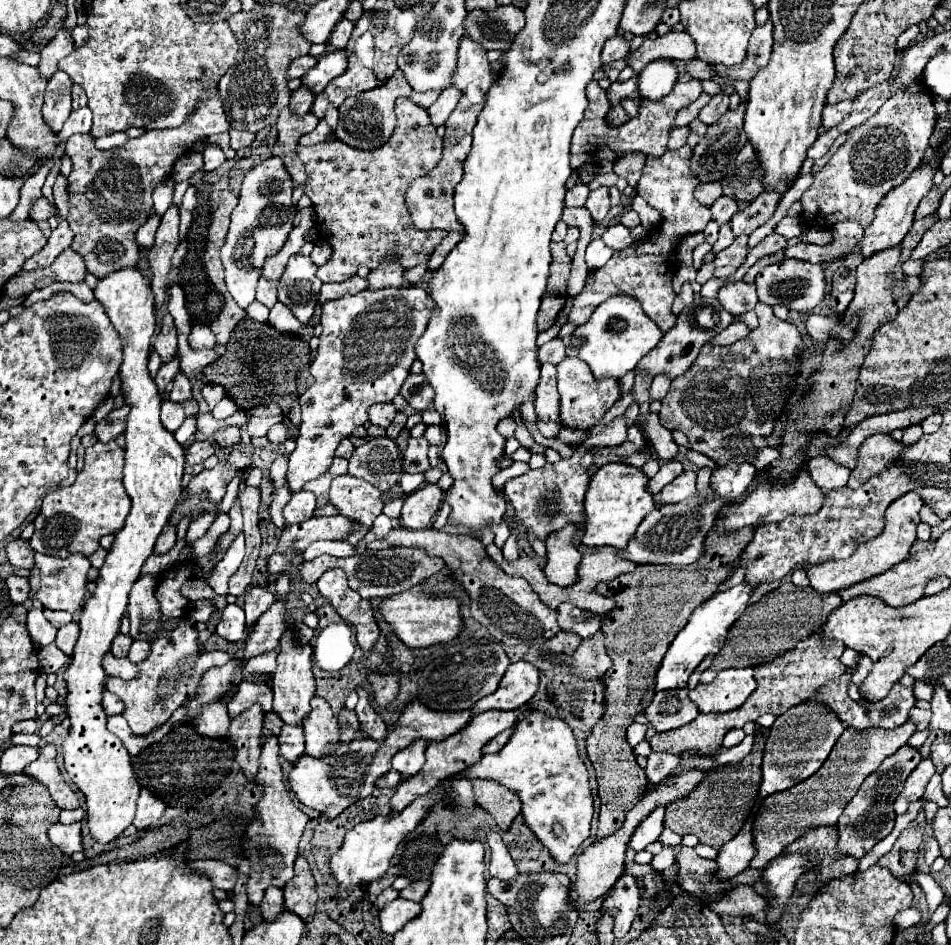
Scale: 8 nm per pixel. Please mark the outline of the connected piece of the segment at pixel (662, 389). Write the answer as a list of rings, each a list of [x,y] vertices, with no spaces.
[[[665,375],[653,379],[651,389],[649,389],[649,393],[651,393],[651,403],[665,399],[665,395],[667,395],[667,391],[669,391],[669,383],[671,383],[671,379],[665,379]]]

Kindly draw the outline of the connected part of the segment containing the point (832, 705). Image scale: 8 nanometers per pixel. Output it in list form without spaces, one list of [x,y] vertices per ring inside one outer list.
[[[847,667],[847,669],[845,669],[845,675],[841,675],[837,681],[829,681],[825,687],[817,689],[817,691],[813,693],[813,697],[809,697],[809,699],[819,699],[823,705],[827,705],[827,707],[841,719],[841,723],[843,723],[845,727],[853,727],[855,731],[863,731],[863,729],[871,729],[871,727],[879,727],[879,729],[889,731],[889,729],[901,727],[901,725],[907,721],[907,715],[909,715],[909,711],[911,711],[913,705],[915,705],[913,689],[895,683],[887,697],[883,697],[883,699],[879,699],[879,701],[869,701],[869,703],[861,705],[861,703],[851,701],[851,697],[847,695],[847,687],[849,687],[849,683],[851,683],[853,673],[855,673],[855,667]]]

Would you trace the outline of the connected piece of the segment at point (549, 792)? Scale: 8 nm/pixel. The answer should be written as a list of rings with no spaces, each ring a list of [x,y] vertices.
[[[533,711],[515,725],[515,733],[499,753],[483,755],[473,767],[455,777],[493,779],[517,793],[525,825],[557,863],[567,863],[589,837],[593,817],[589,775],[577,753],[573,731],[561,719]]]

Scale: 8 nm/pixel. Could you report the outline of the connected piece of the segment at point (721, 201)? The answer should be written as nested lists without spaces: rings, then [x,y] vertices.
[[[721,195],[713,205],[711,205],[711,213],[713,213],[713,219],[717,223],[725,223],[725,221],[731,221],[731,217],[737,213],[737,201],[729,199],[727,195]]]

